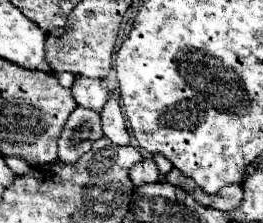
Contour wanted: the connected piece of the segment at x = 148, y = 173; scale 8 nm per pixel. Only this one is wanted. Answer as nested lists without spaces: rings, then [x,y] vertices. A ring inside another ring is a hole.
[[[147,158],[147,160],[139,162],[139,164],[135,164],[131,168],[129,176],[131,176],[131,180],[133,180],[135,186],[143,186],[147,182],[159,182],[159,178],[161,178],[159,168],[157,168],[157,164],[155,164],[153,158]]]

